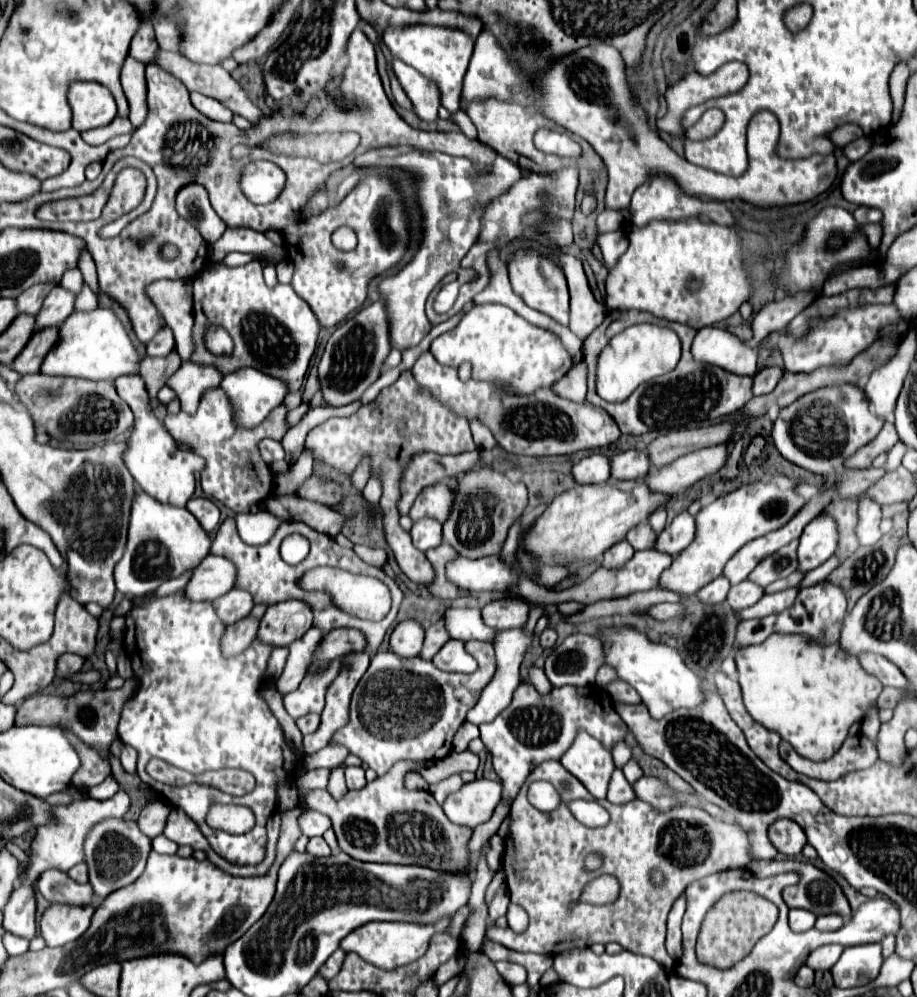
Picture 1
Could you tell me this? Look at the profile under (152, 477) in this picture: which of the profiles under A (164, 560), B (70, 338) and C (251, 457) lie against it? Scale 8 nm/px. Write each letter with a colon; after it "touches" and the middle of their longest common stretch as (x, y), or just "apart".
A: touches (158, 500)
B: touches (125, 374)
C: touches (169, 433)

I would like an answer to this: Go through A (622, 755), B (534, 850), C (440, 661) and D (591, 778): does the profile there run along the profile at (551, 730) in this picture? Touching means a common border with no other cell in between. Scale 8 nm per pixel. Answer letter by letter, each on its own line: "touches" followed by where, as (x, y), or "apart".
A: touches (616, 744)
B: touches (530, 774)
C: apart
D: touches (591, 736)

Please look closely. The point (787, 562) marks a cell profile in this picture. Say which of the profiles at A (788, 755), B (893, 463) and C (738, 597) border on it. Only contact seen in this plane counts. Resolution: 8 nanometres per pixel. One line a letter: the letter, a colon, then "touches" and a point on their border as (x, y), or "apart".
A: apart
B: apart
C: touches (754, 583)

